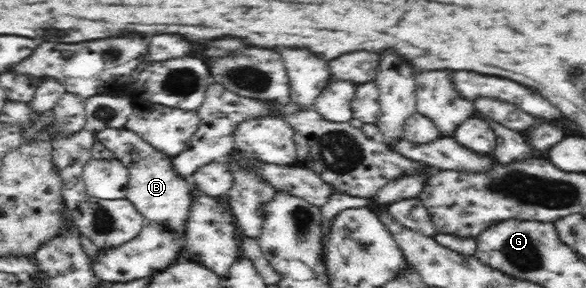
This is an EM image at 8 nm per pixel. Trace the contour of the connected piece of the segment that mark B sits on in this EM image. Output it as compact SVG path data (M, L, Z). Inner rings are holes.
M104 128L95 132L94 137L105 145L128 171L128 191L125 196L132 201L134 207L147 222L164 223L177 234L183 234L187 224L187 216L191 210L191 180L177 175L173 169L171 157L153 148L136 132L127 128Z

